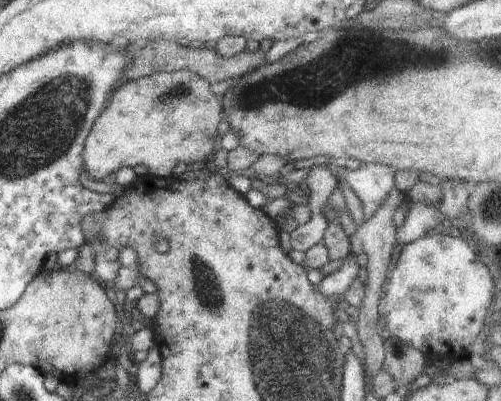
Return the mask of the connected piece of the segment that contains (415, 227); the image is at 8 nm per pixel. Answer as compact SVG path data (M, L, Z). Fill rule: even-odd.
M441 201L435 205L410 202L405 222L396 228L398 243L408 244L414 239L422 238L429 230L446 221L441 211Z

